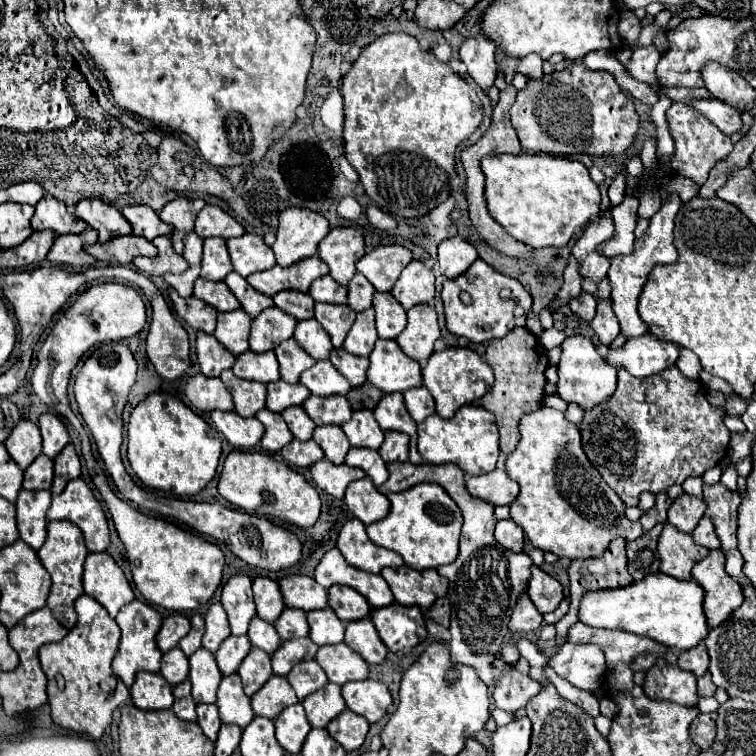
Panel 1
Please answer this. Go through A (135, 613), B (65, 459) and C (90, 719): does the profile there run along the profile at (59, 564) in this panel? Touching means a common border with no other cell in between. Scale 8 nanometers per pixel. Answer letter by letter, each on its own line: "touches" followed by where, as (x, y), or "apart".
A: apart
B: apart
C: touches (76, 611)

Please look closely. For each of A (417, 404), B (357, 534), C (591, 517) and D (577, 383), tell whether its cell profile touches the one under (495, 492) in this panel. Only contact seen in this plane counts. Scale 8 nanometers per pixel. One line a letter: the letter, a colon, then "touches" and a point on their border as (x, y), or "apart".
A: apart
B: apart
C: touches (516, 482)
D: apart

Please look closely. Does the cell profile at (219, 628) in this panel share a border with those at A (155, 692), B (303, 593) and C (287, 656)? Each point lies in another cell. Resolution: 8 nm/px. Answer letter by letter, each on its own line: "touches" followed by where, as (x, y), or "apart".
A: apart
B: apart
C: apart

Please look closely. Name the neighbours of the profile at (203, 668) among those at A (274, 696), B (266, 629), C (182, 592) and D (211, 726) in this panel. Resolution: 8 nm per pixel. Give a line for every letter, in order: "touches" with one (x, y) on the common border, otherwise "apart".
A: apart
B: apart
C: apart
D: touches (206, 703)

